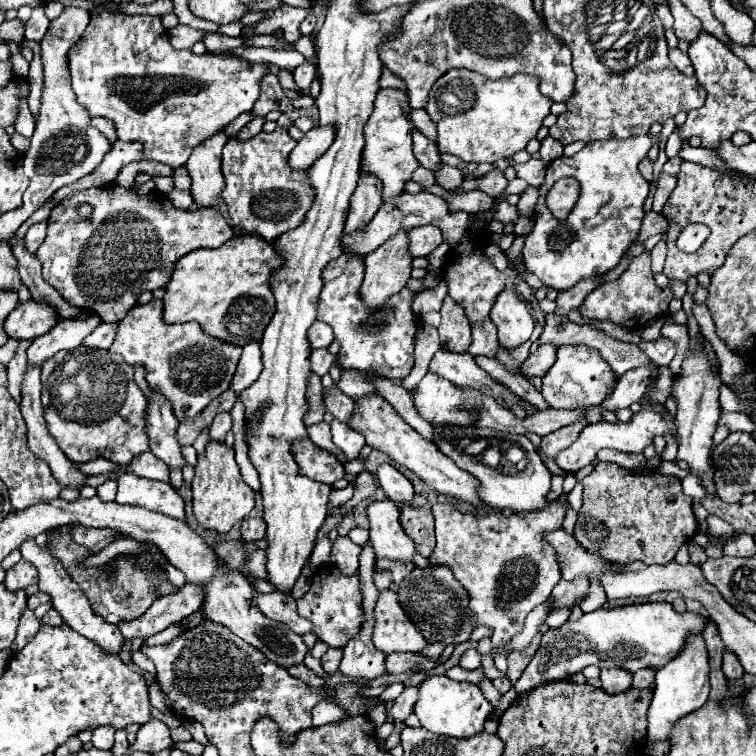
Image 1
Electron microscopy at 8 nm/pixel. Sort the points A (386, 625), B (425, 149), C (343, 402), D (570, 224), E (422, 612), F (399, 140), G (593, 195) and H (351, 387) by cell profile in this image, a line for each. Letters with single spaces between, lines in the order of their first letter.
A
B
C
D G
E
F
H

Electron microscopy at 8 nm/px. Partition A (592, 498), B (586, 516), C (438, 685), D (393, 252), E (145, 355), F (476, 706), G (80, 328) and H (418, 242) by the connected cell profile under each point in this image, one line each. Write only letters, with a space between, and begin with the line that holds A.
A B
C F
D
E
G
H

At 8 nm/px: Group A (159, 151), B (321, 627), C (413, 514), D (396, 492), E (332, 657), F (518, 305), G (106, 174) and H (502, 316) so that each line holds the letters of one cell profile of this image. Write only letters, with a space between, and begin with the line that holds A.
A
B
C
D
E
F H
G

